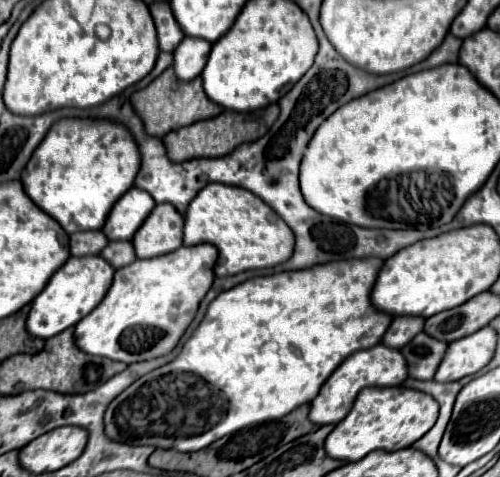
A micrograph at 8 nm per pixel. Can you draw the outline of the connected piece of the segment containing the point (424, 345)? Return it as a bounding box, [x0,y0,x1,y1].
[400,333,448,379]

